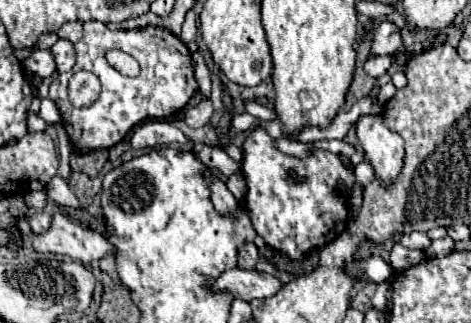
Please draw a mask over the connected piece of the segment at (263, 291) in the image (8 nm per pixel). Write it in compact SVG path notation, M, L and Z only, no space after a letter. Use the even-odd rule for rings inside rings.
M236 267L236 269L224 271L218 279L214 279L210 289L216 293L226 291L232 297L242 299L242 301L252 301L252 299L276 295L276 291L282 289L282 283L268 273L246 271L246 269Z

